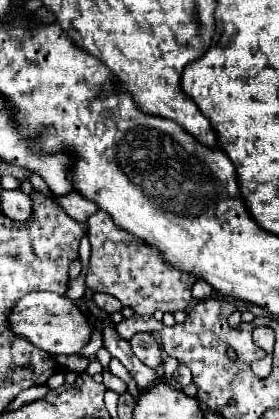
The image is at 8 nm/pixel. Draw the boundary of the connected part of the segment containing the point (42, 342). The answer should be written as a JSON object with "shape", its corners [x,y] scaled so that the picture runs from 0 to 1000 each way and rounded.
{"shape":[[[100,699],[86,704],[36,747],[36,785],[65,804],[93,804],[136,833],[179,847],[265,847],[323,814],[337,780],[323,776],[301,742],[237,704],[201,699]]]}

